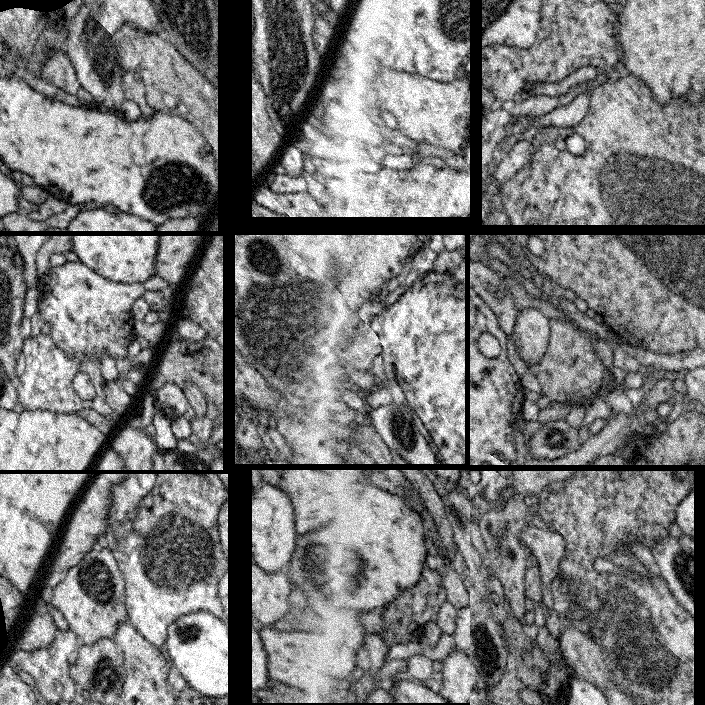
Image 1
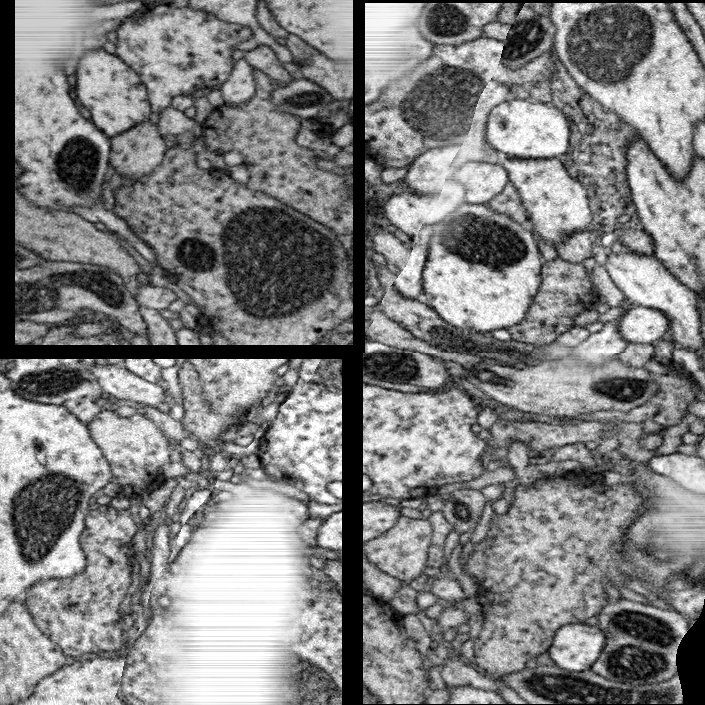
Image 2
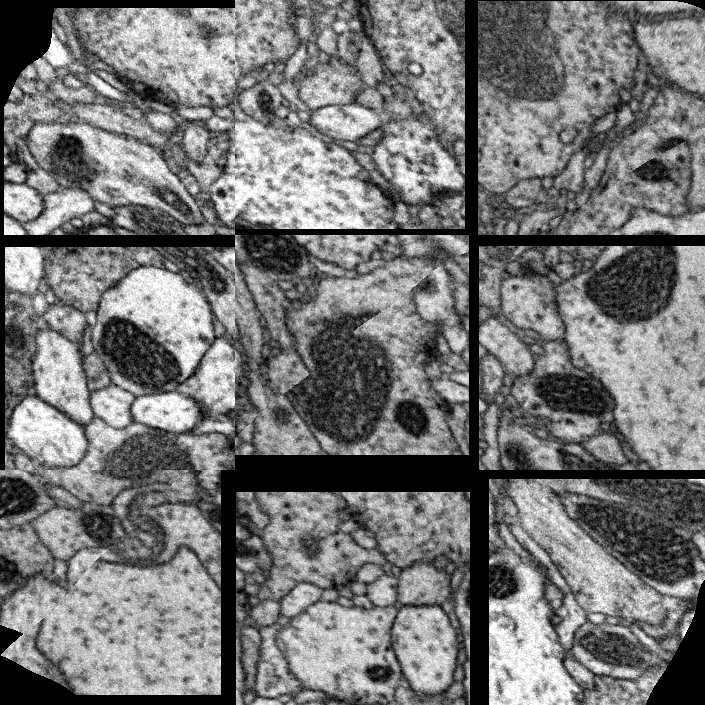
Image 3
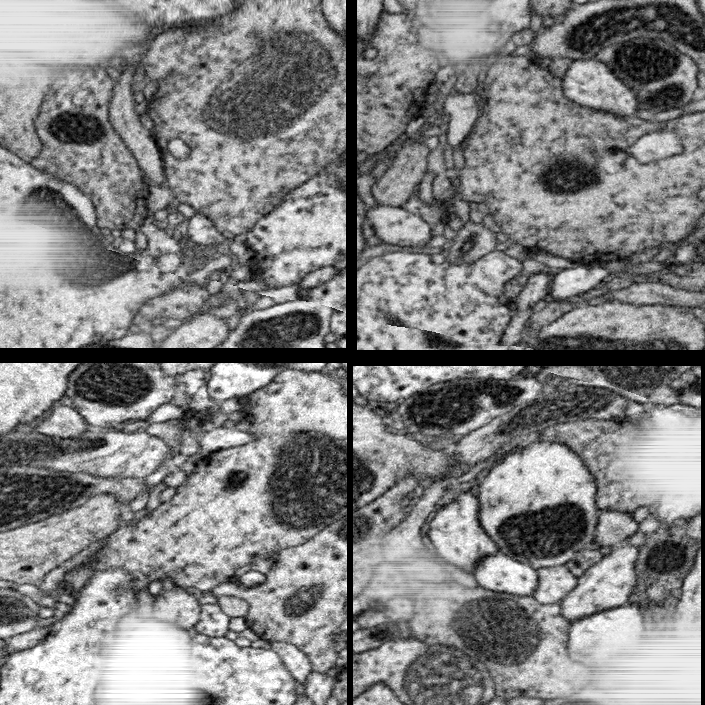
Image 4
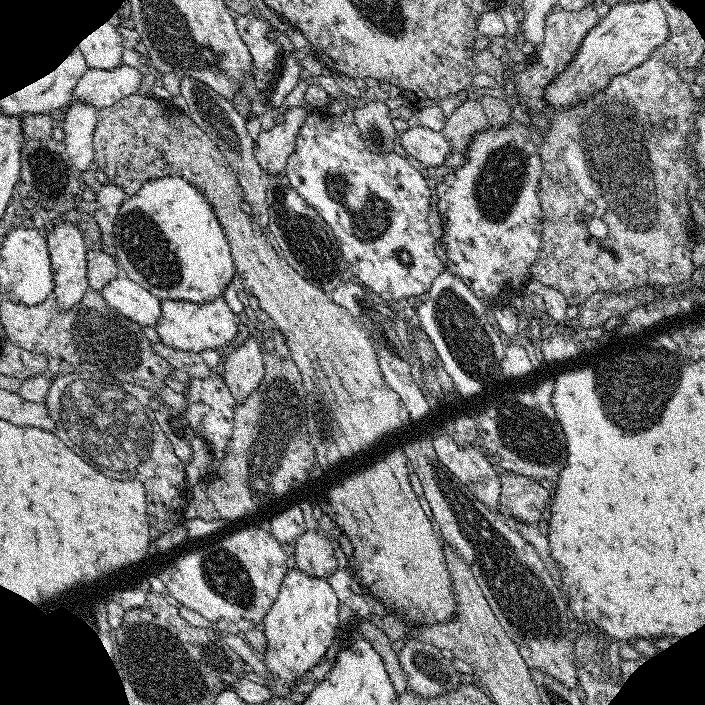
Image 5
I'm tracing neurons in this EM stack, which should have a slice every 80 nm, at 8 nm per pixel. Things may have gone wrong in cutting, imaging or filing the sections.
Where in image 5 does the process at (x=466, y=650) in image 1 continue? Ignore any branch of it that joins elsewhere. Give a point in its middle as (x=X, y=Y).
(x=101, y=88)

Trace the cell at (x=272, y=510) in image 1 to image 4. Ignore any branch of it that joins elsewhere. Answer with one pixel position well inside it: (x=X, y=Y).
(x=497, y=572)

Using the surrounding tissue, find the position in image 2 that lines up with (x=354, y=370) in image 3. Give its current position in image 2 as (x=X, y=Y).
(x=271, y=275)

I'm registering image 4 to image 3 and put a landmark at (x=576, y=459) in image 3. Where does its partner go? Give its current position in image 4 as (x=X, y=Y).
(x=82, y=440)

